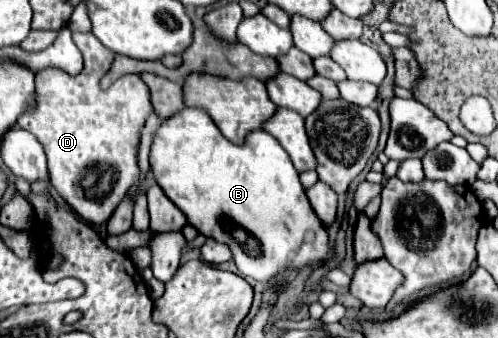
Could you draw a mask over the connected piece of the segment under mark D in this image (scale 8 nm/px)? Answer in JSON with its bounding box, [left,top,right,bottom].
[18,34,152,224]

